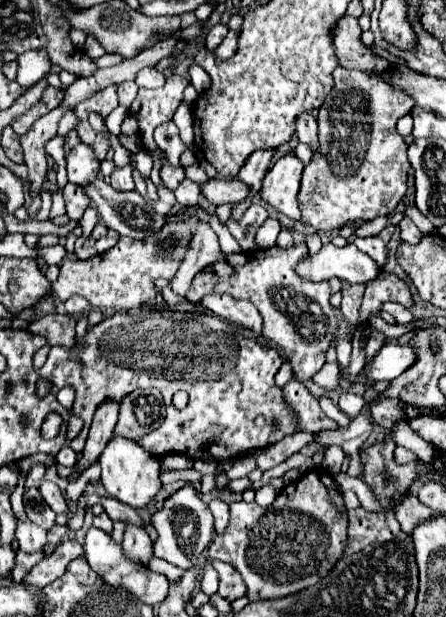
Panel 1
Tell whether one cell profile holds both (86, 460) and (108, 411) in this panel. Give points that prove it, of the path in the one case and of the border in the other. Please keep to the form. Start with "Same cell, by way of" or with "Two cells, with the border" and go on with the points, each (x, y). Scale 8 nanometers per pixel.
Same cell, by way of (105, 435)

